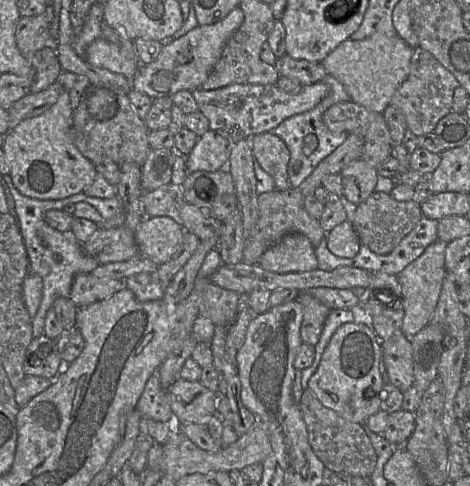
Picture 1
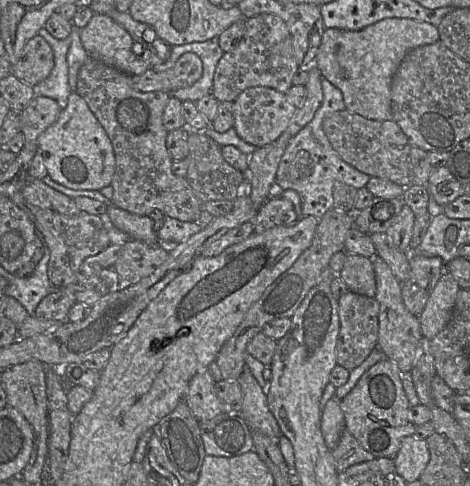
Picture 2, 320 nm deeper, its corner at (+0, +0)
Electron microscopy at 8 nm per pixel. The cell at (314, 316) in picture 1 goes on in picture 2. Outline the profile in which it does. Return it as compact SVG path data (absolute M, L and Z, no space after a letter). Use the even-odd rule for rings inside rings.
M345 292L338 298L340 329L336 342L337 364L347 370L359 367L377 348L379 330L379 303L373 297L366 297L353 292Z

